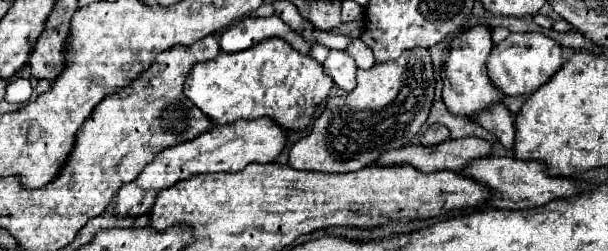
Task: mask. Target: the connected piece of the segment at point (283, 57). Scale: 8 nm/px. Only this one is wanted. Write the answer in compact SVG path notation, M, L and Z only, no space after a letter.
M266 38L256 46L226 54L192 68L184 84L184 94L214 120L214 124L230 124L234 120L272 118L286 130L304 130L316 112L316 106L332 88L330 76L322 72L322 64L310 54L294 50L282 38Z

